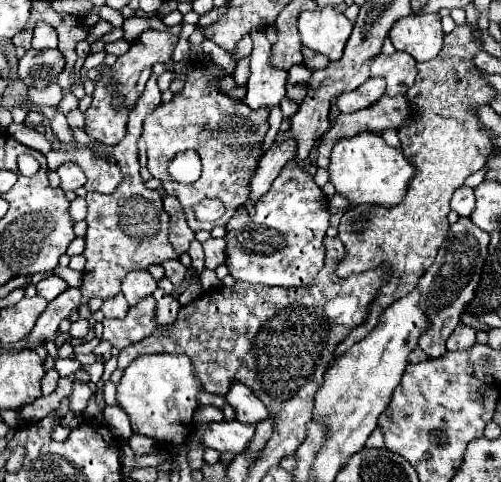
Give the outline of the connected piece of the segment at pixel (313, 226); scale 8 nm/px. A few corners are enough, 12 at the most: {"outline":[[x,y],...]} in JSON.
{"outline":[[291,160],[225,226],[235,280],[297,288],[323,268],[327,198]]}

